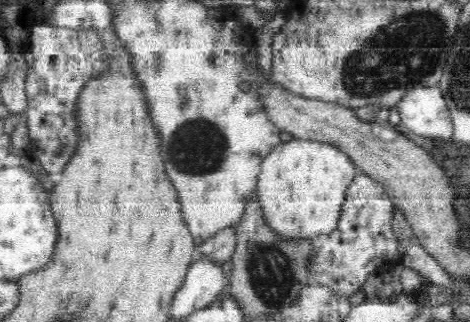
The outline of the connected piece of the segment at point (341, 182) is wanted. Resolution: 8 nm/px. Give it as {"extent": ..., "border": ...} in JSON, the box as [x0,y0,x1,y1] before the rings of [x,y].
{"extent":[257,137,358,240],"border":[[[286,137],[264,157],[257,181],[257,201],[265,224],[282,239],[310,240],[336,229],[348,186],[358,173],[346,152],[328,142]]]}

